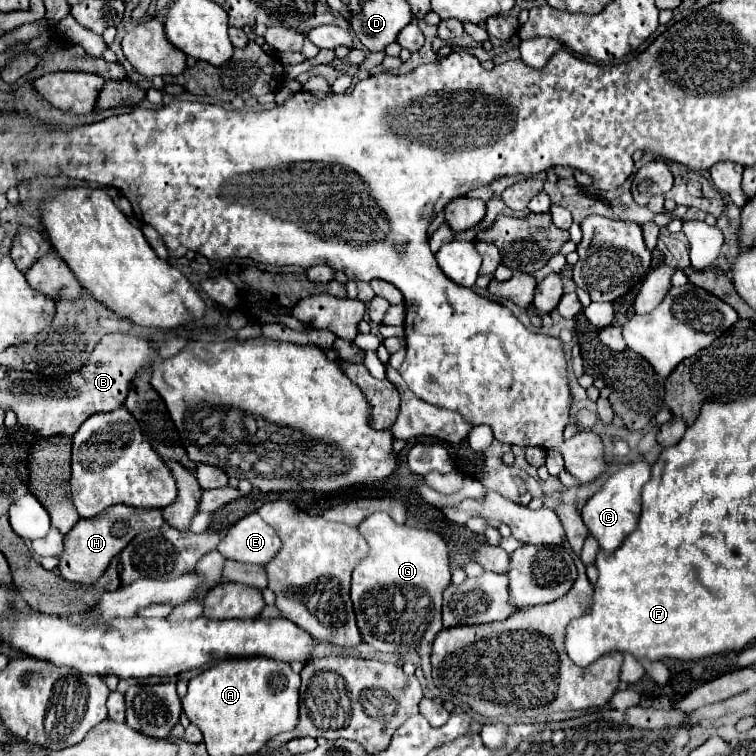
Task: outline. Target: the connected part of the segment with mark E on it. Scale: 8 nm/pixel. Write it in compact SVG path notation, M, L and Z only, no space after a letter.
M250 513L234 523L228 531L228 537L224 537L224 541L218 545L218 551L224 557L258 565L270 563L280 549L280 537L258 513Z

